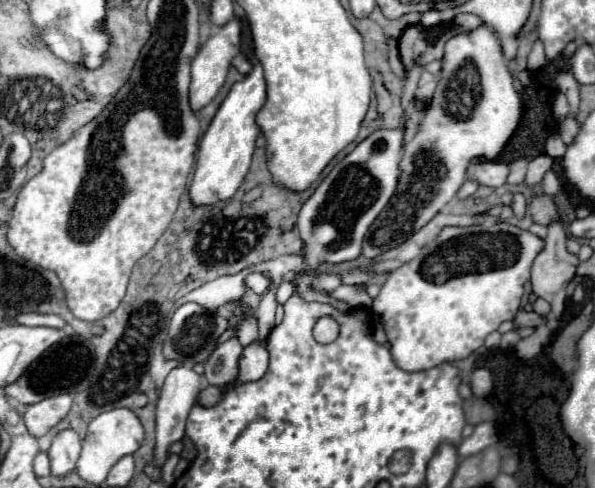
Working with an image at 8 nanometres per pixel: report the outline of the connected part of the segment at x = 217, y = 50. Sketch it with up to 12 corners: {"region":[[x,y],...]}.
{"region":[[241,22],[219,26],[191,62],[189,104],[215,98],[241,48]]}

